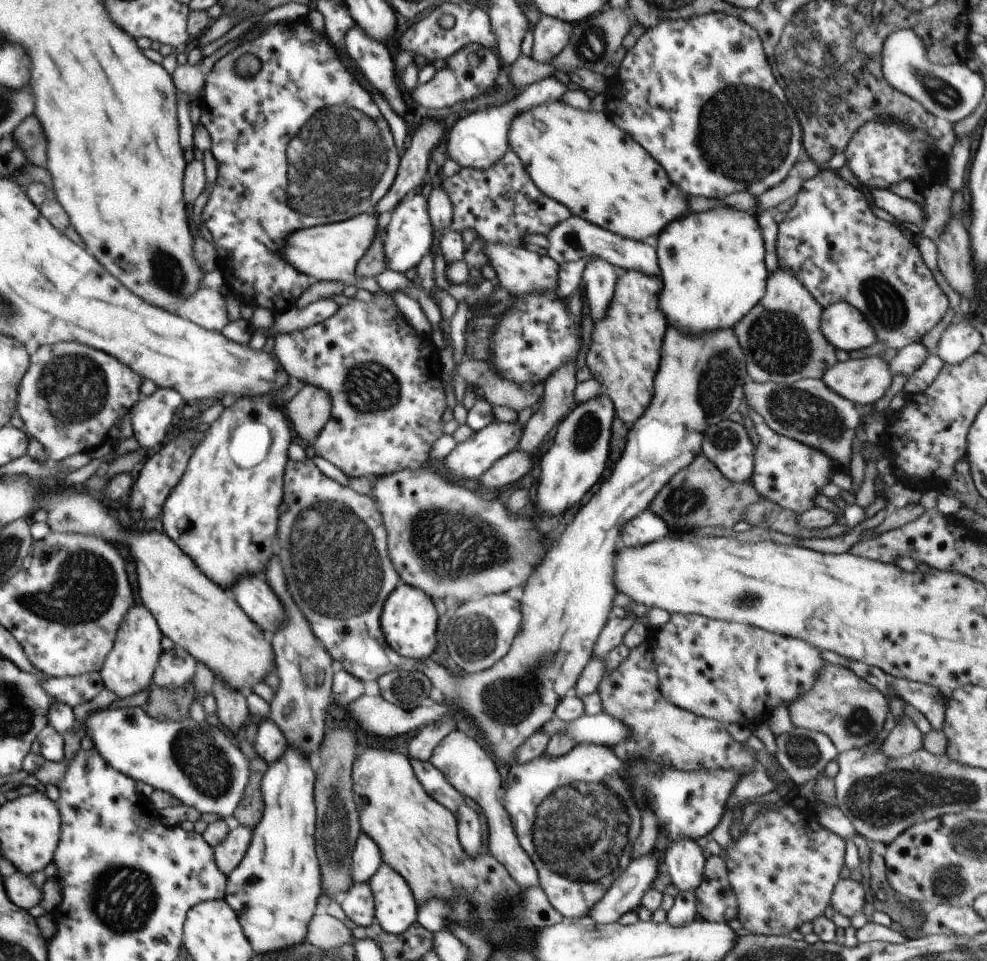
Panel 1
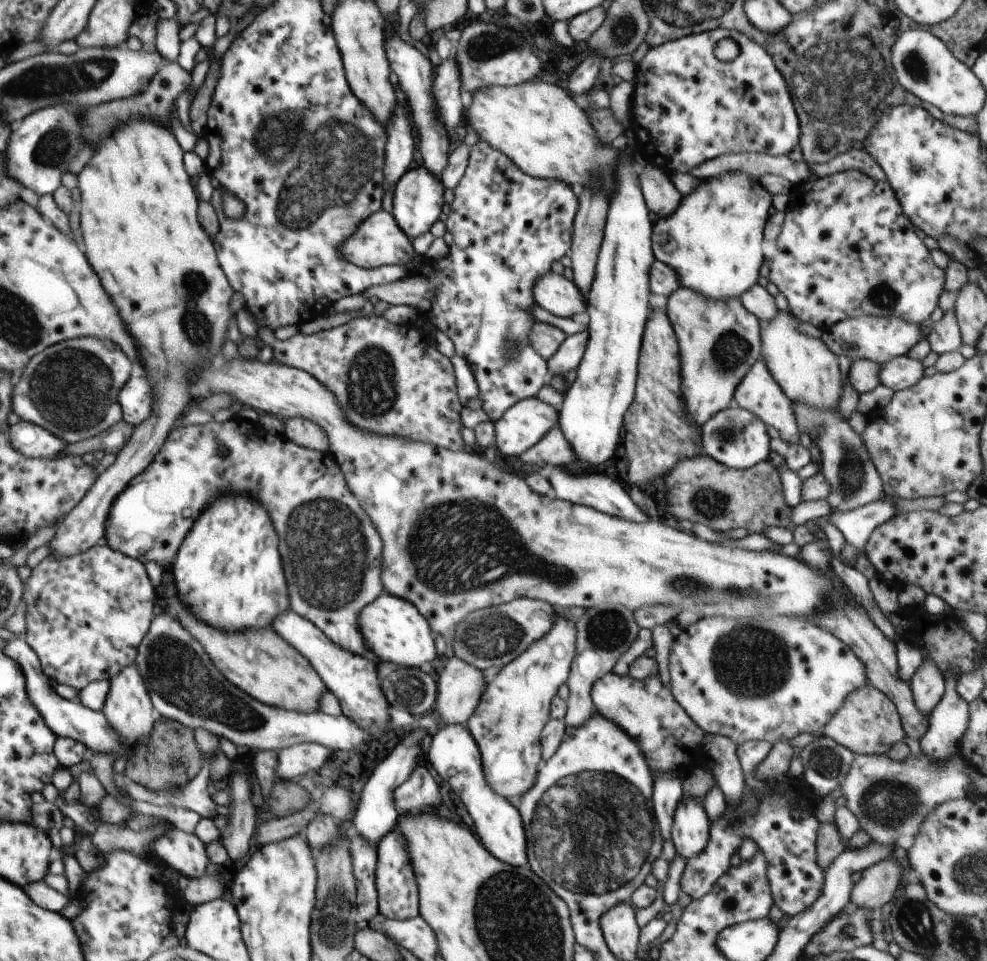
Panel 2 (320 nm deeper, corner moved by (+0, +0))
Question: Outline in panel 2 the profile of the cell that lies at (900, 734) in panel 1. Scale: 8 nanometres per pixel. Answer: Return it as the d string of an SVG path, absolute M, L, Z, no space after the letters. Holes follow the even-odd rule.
M924 659L910 680L917 709L927 717L945 693L945 676L934 661Z

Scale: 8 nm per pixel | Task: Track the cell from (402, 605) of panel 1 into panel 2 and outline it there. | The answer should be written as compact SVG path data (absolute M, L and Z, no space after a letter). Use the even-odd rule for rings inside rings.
M383 591L374 602L367 604L359 614L359 631L373 659L379 662L394 662L400 667L418 667L437 658L434 647L435 635L427 618L416 605Z

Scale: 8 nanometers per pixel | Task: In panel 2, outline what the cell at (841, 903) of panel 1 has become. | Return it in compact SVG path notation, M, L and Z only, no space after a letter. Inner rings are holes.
M892 858L881 860L863 870L864 876L854 884L851 902L858 908L879 911L886 902L894 899L894 892L902 880L902 868Z

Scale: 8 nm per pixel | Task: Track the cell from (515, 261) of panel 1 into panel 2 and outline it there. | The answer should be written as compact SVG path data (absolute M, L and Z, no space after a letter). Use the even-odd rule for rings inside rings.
M546 273L534 285L537 304L555 317L568 318L587 310L587 299L564 275Z

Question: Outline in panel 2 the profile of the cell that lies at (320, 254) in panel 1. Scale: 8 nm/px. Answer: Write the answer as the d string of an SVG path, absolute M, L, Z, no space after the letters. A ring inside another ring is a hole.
M381 208L371 214L358 230L341 246L342 256L363 269L375 269L384 265L405 266L417 256L412 239L397 225L392 213Z

